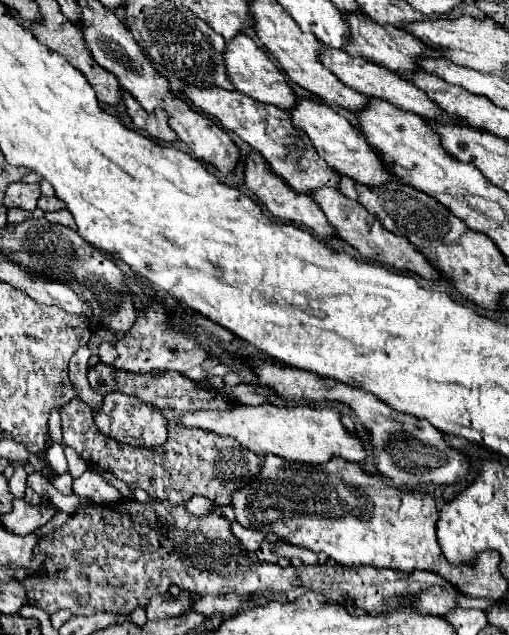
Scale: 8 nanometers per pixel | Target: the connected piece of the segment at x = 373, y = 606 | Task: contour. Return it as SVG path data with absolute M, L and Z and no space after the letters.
M119 500L111 506L91 504L79 508L73 518L43 540L39 540L43 552L51 552L51 580L45 584L35 584L35 580L27 580L23 584L31 602L35 602L47 614L53 614L61 608L71 610L73 614L89 616L101 610L107 612L123 612L129 614L133 608L149 602L155 594L165 594L171 584L177 584L181 590L191 594L285 594L295 586L311 586L315 592L323 592L331 598L331 602L345 604L347 596L355 600L355 604L367 612L383 612L387 598L391 596L407 596L415 594L417 602L415 608L421 612L431 612L445 616L457 608L457 600L463 596L451 582L443 580L435 572L413 572L411 576L403 576L403 572L395 572L389 568L327 568L327 566L299 566L299 568L281 568L279 564L261 562L253 552L247 552L231 534L229 522L219 514L207 514L197 518L189 514L183 506L163 504L163 500L153 500L151 504L141 504L137 500Z

